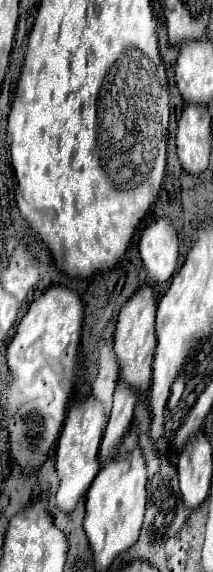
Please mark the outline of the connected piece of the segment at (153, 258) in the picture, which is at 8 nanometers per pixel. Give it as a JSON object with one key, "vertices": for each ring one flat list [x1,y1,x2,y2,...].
{"vertices":[[156,218,156,222,148,224,142,230,138,250,148,274,164,284,172,278,178,266,178,234,176,228,166,218]]}

